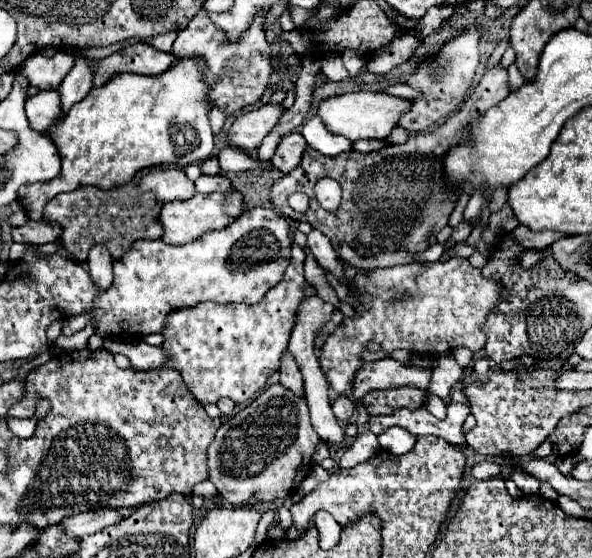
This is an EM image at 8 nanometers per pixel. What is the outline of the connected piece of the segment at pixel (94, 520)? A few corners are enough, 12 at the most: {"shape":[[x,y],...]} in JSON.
{"shape":[[116,509],[66,517],[60,525],[80,539],[124,517]]}

